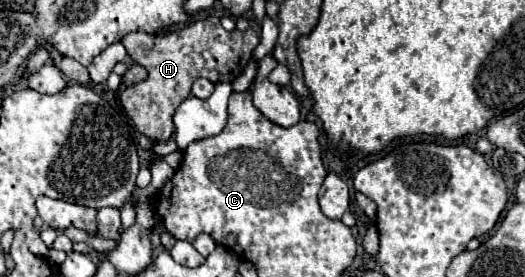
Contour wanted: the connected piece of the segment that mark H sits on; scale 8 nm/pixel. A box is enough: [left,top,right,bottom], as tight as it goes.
[120,16,258,142]

